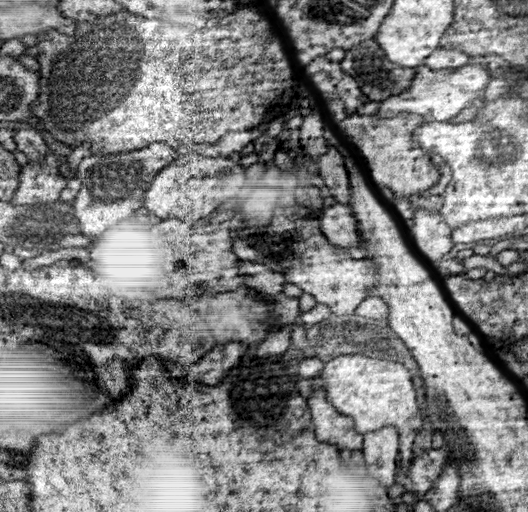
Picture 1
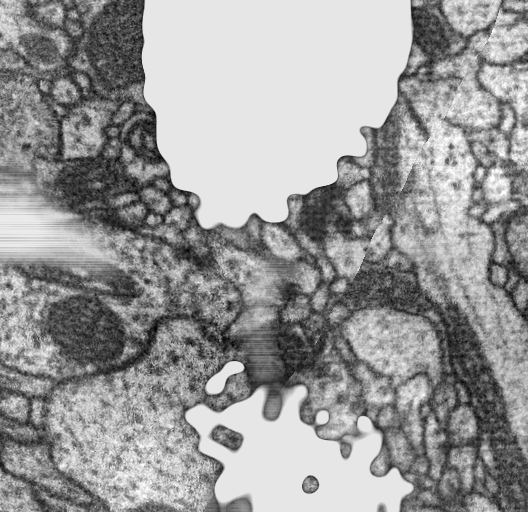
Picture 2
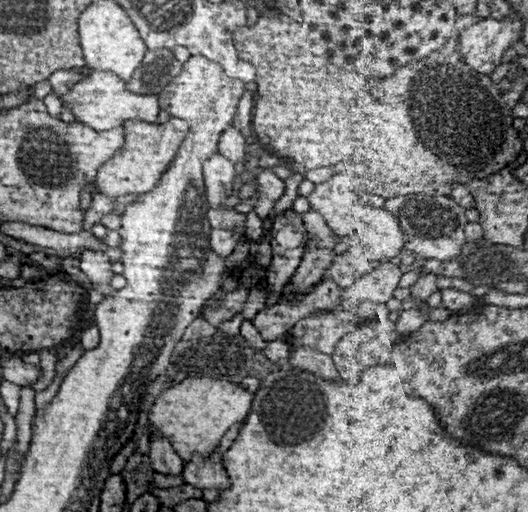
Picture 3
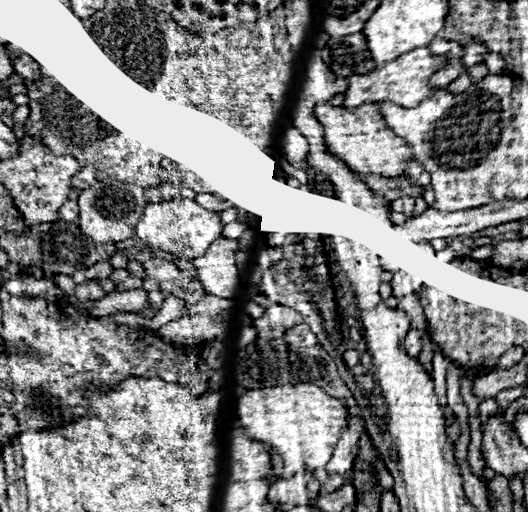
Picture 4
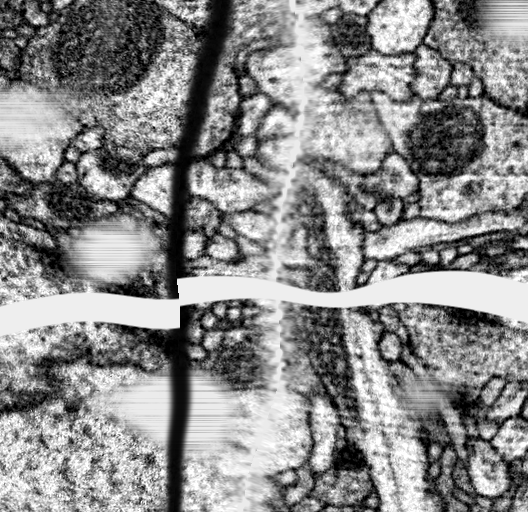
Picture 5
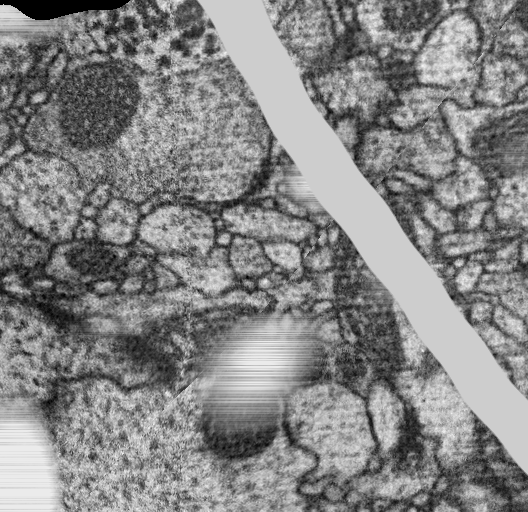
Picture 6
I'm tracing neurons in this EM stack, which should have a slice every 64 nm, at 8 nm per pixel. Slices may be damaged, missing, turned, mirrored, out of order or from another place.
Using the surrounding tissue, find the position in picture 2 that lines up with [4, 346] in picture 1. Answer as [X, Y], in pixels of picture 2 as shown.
[35, 301]

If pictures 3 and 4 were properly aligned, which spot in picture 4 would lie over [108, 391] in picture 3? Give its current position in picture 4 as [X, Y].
[395, 404]

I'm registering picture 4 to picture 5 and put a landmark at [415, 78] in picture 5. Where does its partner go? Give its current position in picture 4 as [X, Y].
[425, 73]

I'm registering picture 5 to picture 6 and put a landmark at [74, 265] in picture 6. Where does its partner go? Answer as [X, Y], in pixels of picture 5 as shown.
[62, 208]

